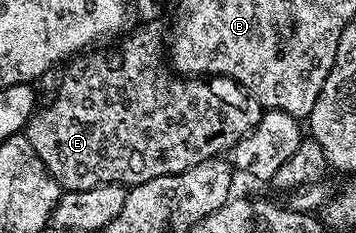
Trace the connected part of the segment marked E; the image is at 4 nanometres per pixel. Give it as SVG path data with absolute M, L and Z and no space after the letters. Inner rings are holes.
M141 26L134 34L128 34L126 33L116 43L121 49L121 74L115 74L115 72L111 74L111 70L97 72L97 56L91 56L88 52L74 57L68 63L70 66L66 68L65 75L62 76L61 83L57 86L57 95L45 107L42 105L25 126L23 133L27 136L27 140L31 140L31 148L35 148L39 160L43 160L43 164L49 170L49 174L61 185L62 191L86 190L87 188L102 186L108 182L119 182L122 186L128 188L137 186L147 180L155 180L155 176L178 174L187 168L195 168L195 164L203 164L207 160L220 158L226 152L232 151L234 144L243 135L249 134L255 128L255 124L259 124L263 113L261 103L256 102L253 95L248 94L235 80L220 76L213 76L206 80L201 76L178 76L173 72L165 74L167 62L163 57L163 42L162 39L161 42L157 39L156 32Z

